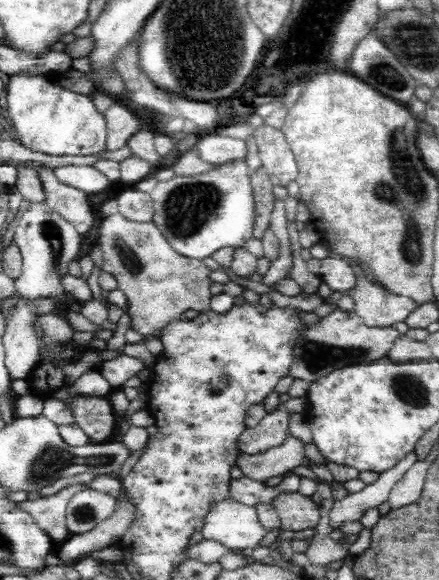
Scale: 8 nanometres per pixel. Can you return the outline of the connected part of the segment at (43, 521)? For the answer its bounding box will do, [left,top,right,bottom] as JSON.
[17,482,89,546]

